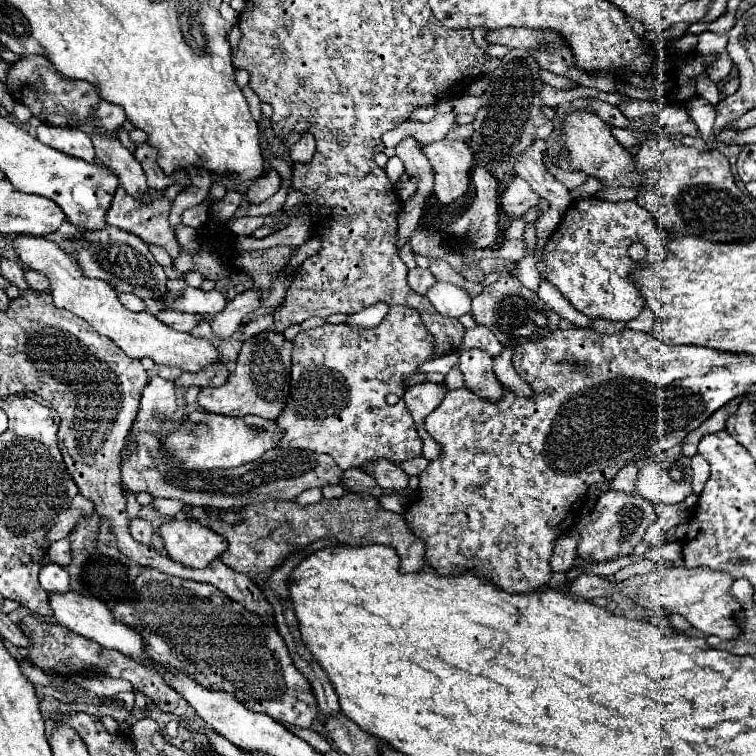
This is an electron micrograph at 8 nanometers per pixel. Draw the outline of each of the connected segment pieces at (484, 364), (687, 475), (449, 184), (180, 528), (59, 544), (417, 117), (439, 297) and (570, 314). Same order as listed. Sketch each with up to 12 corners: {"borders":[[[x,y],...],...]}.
{"borders":[[[481,349],[457,353],[467,387],[499,399],[493,357]],[[683,453],[649,461],[637,491],[655,505],[691,493],[691,459]],[[467,141],[423,145],[443,205],[469,187],[473,149]],[[195,519],[159,527],[165,551],[187,567],[205,567],[227,539]],[[69,539],[53,541],[47,557],[69,565],[73,557]],[[435,105],[417,107],[407,121],[427,123],[435,117]],[[437,281],[427,297],[445,317],[471,311],[463,287]],[[541,281],[539,295],[561,319],[587,327],[589,317],[579,313],[557,289]]]}

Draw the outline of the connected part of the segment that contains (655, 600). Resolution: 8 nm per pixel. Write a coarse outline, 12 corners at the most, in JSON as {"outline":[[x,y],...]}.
{"outline":[[671,567],[649,599],[707,635],[735,639],[733,577]]}

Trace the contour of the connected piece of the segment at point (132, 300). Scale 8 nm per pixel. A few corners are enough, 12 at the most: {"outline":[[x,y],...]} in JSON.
{"outline":[[119,293],[119,299],[131,311],[145,311],[143,299],[133,293]]}

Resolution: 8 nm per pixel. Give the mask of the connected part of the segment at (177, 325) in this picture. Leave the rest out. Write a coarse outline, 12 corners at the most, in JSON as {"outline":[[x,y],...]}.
{"outline":[[161,311],[157,319],[177,331],[191,331],[199,315]]}

